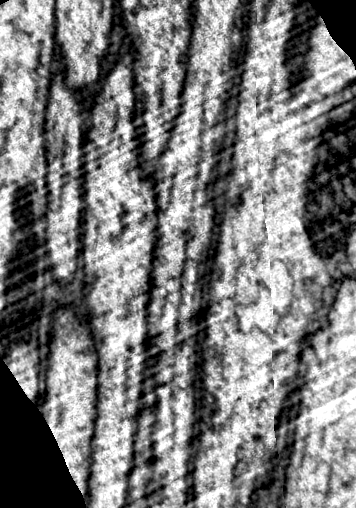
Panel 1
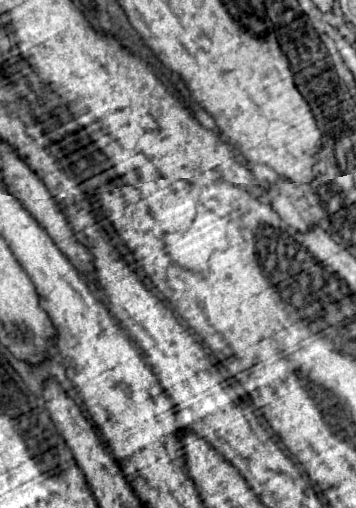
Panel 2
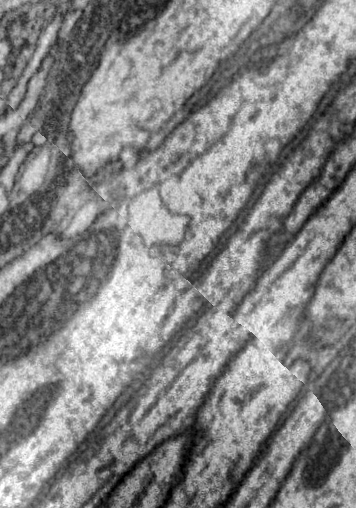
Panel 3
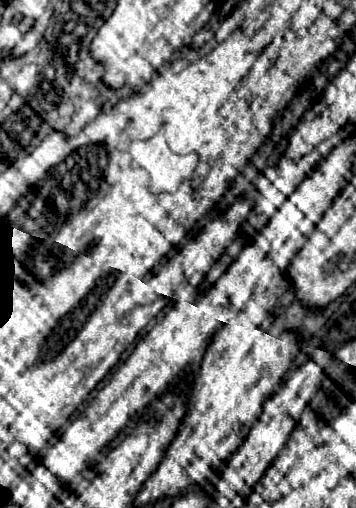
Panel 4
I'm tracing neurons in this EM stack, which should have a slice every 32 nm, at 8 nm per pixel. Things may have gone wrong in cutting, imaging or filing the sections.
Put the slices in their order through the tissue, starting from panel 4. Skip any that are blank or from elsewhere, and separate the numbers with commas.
4, 2, 3, 1

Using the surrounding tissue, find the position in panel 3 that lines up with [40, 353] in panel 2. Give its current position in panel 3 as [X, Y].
[309, 343]

